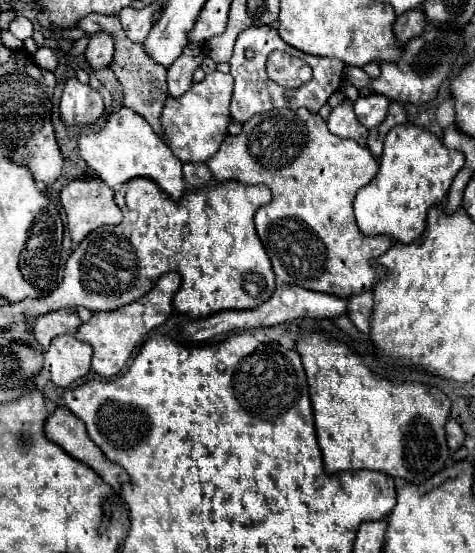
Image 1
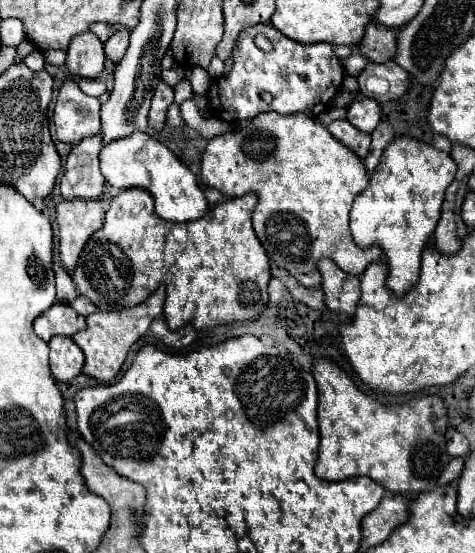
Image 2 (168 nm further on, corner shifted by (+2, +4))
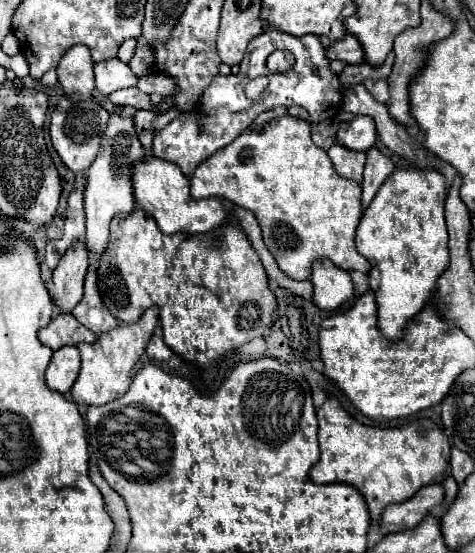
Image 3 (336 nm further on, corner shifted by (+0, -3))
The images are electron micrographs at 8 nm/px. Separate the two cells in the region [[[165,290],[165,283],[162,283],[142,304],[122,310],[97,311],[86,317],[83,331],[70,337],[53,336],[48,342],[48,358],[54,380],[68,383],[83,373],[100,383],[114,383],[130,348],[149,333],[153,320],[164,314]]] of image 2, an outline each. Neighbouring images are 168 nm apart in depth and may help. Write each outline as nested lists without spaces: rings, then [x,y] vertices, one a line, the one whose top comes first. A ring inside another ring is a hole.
[[[162,283],[142,304],[122,310],[97,311],[86,317],[85,329],[70,336],[75,341],[75,344],[83,350],[83,374],[95,378],[100,383],[114,383],[130,348],[142,336],[149,333],[153,320],[164,314],[165,290],[165,283]]]
[[[53,336],[48,342],[48,358],[52,376],[57,383],[68,383],[82,373],[83,350],[70,337]]]

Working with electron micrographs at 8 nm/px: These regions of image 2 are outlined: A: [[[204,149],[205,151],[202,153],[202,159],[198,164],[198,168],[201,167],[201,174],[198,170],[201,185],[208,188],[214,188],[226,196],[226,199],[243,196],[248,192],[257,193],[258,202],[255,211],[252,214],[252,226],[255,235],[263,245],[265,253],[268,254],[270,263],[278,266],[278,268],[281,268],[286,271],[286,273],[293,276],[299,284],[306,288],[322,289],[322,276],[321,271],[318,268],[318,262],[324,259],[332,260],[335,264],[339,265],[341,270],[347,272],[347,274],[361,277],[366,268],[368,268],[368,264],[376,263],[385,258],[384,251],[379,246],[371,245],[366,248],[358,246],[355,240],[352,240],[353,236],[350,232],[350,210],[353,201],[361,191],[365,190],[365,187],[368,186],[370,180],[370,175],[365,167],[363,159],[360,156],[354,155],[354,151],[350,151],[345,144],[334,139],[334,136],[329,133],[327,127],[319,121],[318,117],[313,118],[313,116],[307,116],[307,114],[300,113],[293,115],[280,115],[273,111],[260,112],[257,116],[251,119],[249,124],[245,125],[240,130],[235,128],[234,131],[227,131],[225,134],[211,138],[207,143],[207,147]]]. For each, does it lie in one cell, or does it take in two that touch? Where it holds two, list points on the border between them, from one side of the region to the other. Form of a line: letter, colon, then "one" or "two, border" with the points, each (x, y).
A: one

